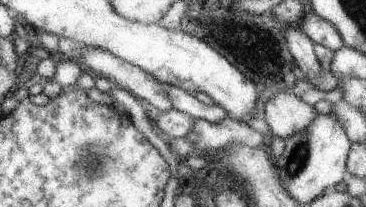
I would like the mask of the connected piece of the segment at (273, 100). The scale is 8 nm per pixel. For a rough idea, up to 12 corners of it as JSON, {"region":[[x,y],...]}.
{"region":[[287,90],[264,105],[272,135],[287,141],[316,109]]}

